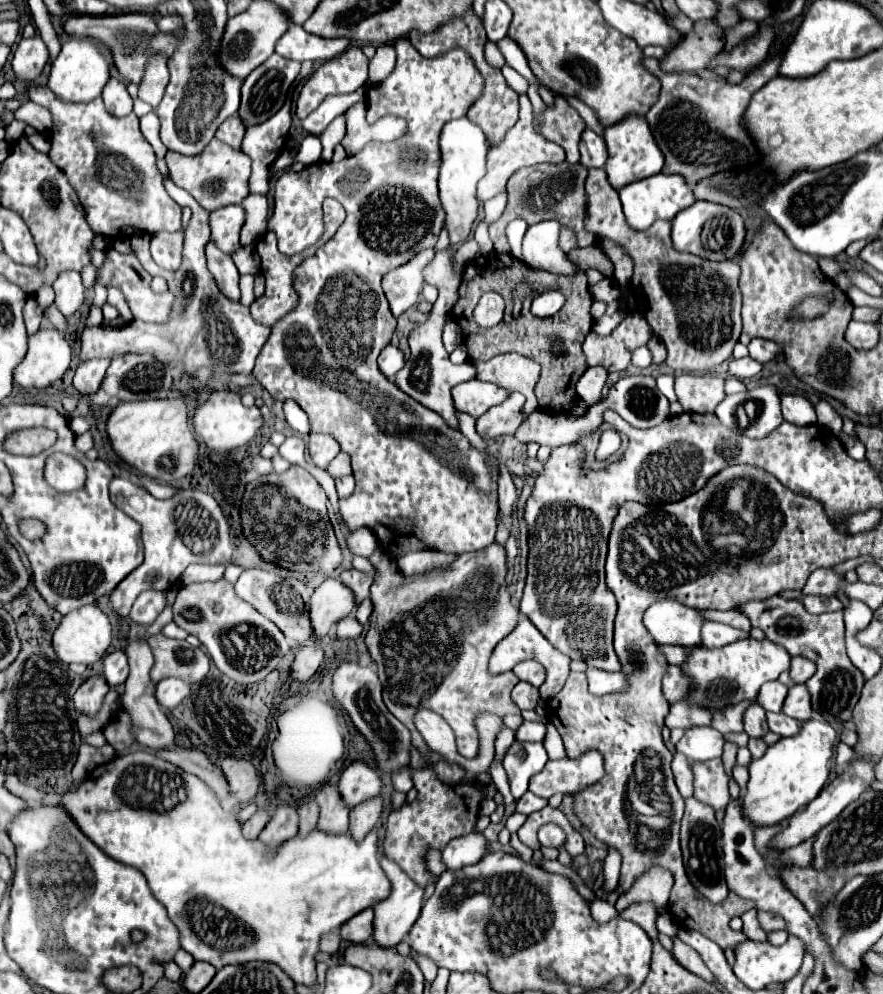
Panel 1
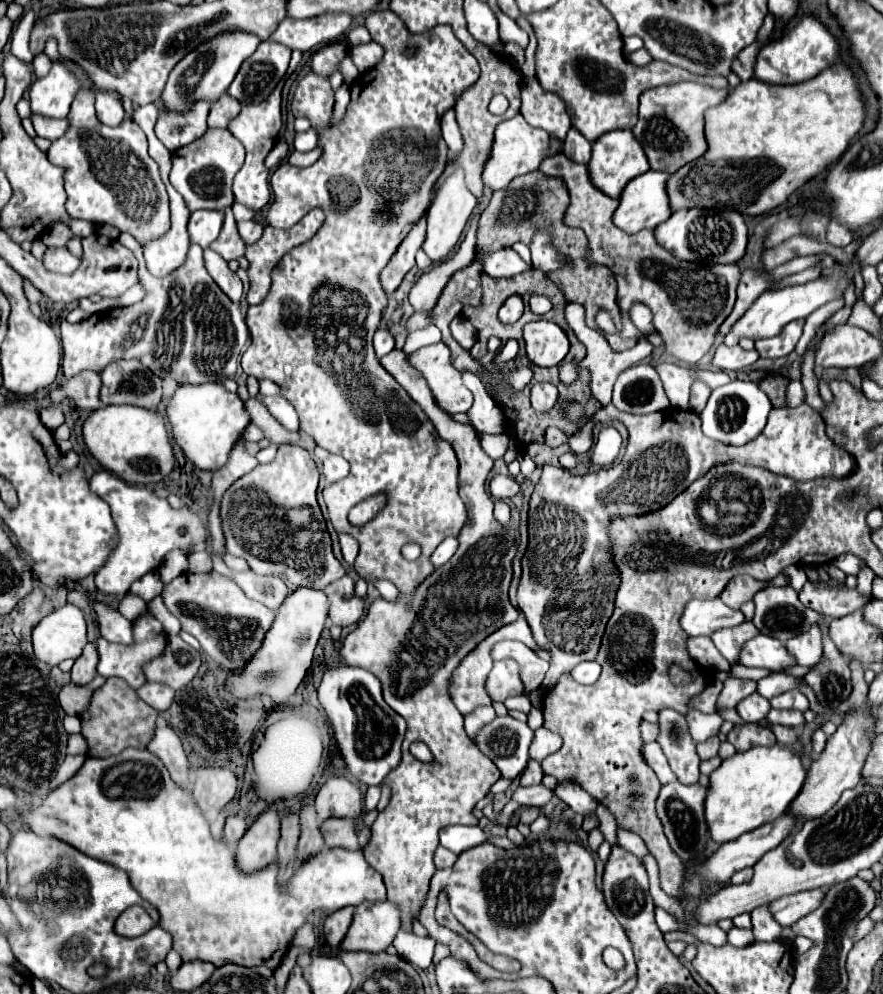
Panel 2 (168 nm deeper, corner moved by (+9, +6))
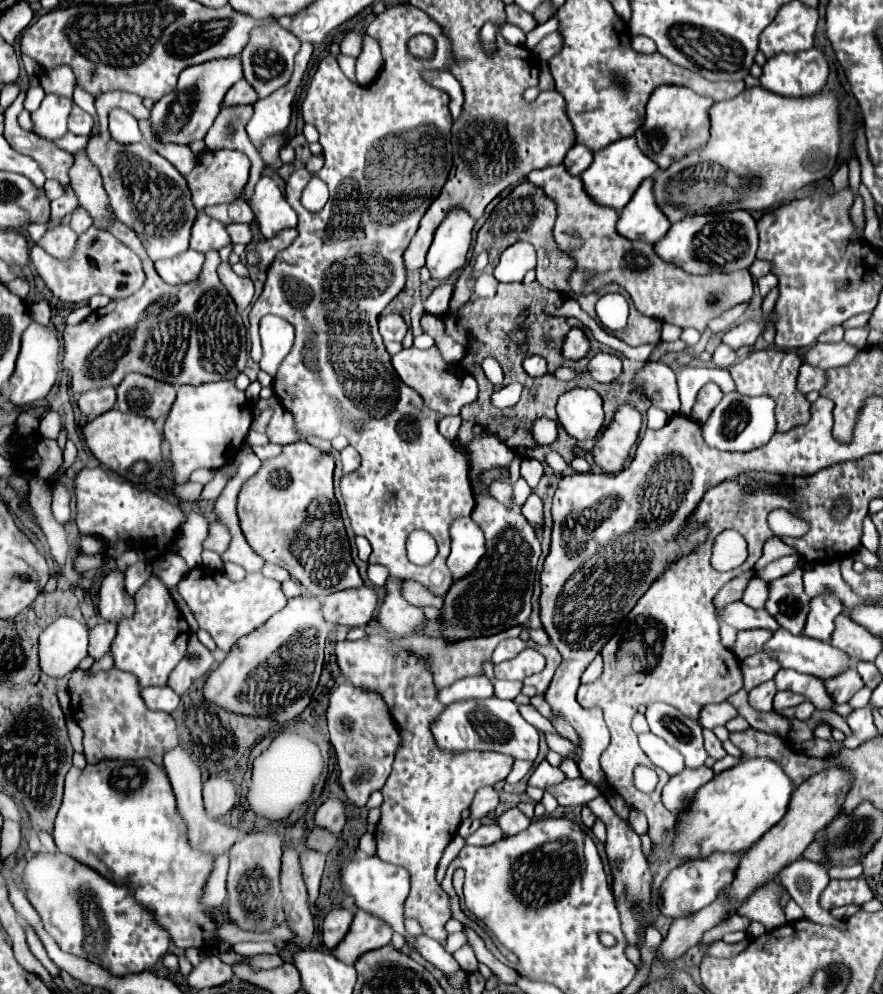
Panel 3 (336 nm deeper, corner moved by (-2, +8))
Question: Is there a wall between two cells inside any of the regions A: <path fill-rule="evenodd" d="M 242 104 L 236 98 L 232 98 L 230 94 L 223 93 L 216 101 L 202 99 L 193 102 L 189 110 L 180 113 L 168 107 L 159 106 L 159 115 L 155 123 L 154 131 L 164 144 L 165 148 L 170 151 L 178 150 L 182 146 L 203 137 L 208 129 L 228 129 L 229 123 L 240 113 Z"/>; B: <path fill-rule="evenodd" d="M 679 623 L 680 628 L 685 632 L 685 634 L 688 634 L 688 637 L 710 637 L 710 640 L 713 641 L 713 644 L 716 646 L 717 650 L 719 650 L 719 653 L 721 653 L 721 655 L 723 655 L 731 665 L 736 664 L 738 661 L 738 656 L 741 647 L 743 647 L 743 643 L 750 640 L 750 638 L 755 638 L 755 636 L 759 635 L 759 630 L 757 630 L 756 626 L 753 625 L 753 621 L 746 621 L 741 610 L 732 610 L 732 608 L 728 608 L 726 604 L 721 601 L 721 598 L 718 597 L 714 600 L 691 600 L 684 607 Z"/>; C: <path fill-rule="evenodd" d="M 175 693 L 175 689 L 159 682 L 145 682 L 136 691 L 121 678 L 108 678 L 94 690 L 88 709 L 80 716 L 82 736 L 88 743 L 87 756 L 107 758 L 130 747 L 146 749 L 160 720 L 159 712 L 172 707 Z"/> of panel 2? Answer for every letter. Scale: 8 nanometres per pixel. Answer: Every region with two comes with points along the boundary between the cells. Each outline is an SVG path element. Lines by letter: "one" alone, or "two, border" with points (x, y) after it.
A: two, border (214, 101), (209, 108), (206, 118), (208, 128)
B: two, border (745, 621), (743, 620), (729, 627), (718, 628), (710, 636)
C: two, border (136, 691), (135, 693), (141, 699), (158, 712)

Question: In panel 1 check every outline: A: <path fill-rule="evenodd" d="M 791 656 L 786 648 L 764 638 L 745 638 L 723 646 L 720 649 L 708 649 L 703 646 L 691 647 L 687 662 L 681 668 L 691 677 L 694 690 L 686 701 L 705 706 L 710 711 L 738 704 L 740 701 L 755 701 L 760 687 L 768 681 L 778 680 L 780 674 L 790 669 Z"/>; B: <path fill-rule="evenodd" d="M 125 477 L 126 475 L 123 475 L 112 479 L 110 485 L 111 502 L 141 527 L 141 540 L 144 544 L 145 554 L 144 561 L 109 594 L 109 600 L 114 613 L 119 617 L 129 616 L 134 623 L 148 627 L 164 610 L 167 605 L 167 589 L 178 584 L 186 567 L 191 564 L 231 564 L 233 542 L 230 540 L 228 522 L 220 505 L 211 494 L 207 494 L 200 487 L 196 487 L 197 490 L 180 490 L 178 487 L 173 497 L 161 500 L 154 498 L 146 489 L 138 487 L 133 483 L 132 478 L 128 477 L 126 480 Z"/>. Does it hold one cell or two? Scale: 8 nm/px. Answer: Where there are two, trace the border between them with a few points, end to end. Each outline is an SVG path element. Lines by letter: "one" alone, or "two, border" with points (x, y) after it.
A: one
B: two, border (166, 591), (164, 589), (145, 589), (134, 600), (129, 609), (129, 615)

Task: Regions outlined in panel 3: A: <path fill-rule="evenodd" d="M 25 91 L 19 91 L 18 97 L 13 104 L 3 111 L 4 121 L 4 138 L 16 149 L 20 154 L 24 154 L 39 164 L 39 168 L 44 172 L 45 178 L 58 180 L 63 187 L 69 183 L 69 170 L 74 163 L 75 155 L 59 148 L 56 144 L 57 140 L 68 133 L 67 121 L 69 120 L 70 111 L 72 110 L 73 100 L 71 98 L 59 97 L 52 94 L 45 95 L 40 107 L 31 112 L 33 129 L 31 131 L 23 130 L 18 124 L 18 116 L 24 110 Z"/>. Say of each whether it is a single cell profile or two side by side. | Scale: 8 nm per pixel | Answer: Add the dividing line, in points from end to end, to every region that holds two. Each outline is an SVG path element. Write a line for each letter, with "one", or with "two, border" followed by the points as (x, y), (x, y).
A: two, border (32, 129), (36, 135), (55, 143)

